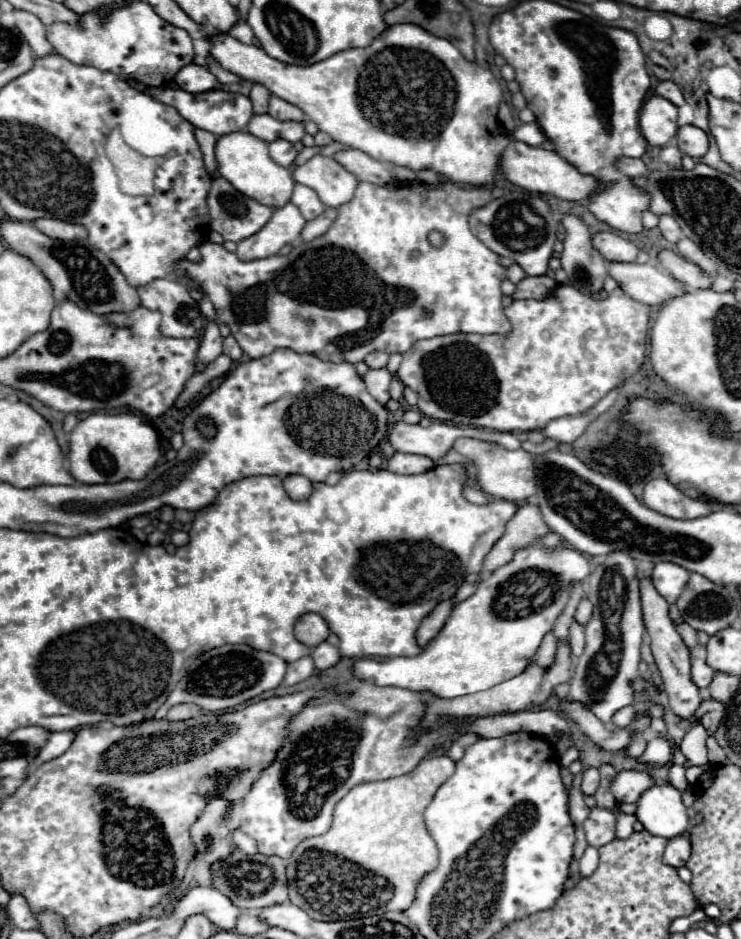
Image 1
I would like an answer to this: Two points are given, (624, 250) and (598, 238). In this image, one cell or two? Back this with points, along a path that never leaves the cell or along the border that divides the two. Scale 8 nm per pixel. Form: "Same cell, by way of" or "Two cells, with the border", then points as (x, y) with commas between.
Same cell, by way of (606, 245)

